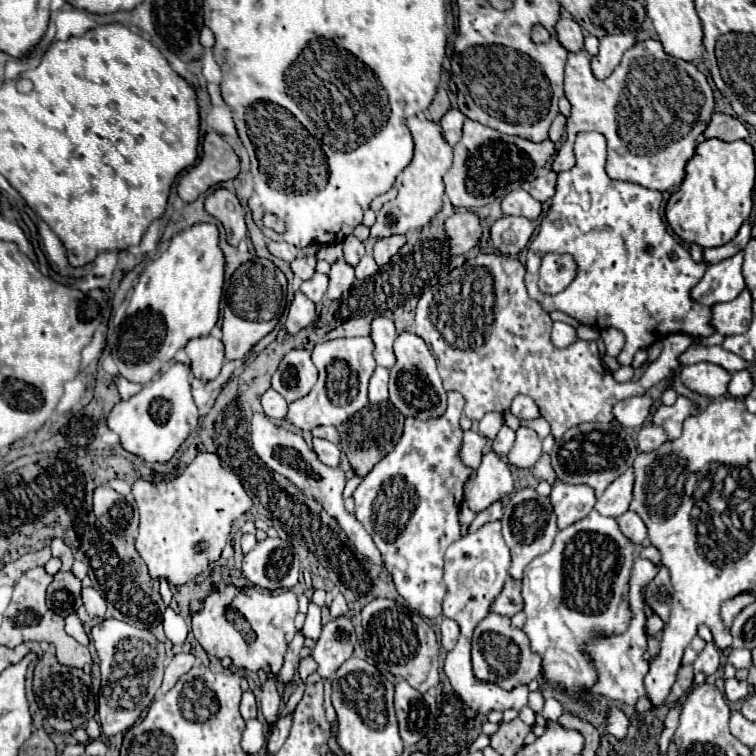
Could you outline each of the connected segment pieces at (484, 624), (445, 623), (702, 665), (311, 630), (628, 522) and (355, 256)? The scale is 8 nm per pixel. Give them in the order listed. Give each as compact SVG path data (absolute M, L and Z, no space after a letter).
M487 615L473 631L473 673L477 681L485 683L497 683L501 689L509 691L519 685L527 685L541 673L541 657L531 651L529 639L521 629L513 629L511 621L501 615Z
M443 619L441 621L441 643L445 651L451 651L459 639L459 625L453 619Z
M707 643L705 649L699 653L697 661L693 663L695 673L705 673L705 675L713 675L719 667L719 649L713 643Z
M309 603L309 613L307 613L307 619L305 619L303 631L309 633L309 635L305 635L305 637L317 641L317 637L319 637L317 633L321 631L321 609L317 607L315 603Z
M627 511L623 513L619 519L619 529L625 537L629 537L633 543L643 543L643 539L647 539L647 527L641 521L641 517L635 511Z
M349 235L343 241L343 253L345 253L345 261L351 267L355 267L359 263L359 259L365 255L365 247L363 247L363 243L355 235Z

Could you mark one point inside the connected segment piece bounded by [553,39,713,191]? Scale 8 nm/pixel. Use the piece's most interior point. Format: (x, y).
(651, 110)

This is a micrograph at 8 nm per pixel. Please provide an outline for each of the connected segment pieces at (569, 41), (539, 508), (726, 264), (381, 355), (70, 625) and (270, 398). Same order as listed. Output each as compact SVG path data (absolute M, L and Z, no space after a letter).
M559 19L555 29L557 29L559 41L565 49L569 49L569 51L583 49L583 31L573 19Z
M521 489L509 497L509 503L503 509L503 537L507 547L511 549L511 569L509 575L513 579L521 579L523 569L537 557L551 549L555 533L557 533L557 517L553 513L553 505L549 497L537 495L535 489Z
M737 253L725 261L709 265L703 279L691 289L693 301L707 307L723 301L733 301L745 289L741 265L743 253Z
M375 317L371 323L371 339L375 343L375 361L377 365L391 369L393 361L393 341L397 339L395 323L387 317Z
M75 613L65 619L65 629L67 629L67 633L69 633L71 637L77 637L79 643L89 645L89 637L87 637L87 633L85 633L85 629L83 629L83 623L79 621L79 617L77 617Z
M269 389L263 399L261 399L261 405L263 405L263 411L269 419L275 419L275 421L283 421L285 419L285 413L287 413L287 401L275 391L275 389Z

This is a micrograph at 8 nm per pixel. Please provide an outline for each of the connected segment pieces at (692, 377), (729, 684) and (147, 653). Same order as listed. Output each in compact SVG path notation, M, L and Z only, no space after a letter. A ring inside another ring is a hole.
M695 363L681 371L683 385L705 397L723 397L727 393L729 379L729 371L713 363Z
M725 679L725 695L727 695L727 699L729 701L741 701L741 699L745 699L747 695L751 693L751 689L749 689L749 683L747 681L739 681L739 679Z
M105 619L95 625L91 639L101 659L101 693L99 693L99 719L101 731L111 737L125 733L139 715L149 707L163 679L165 647L147 629L137 629L125 621ZM117 647L117 653L115 653Z

